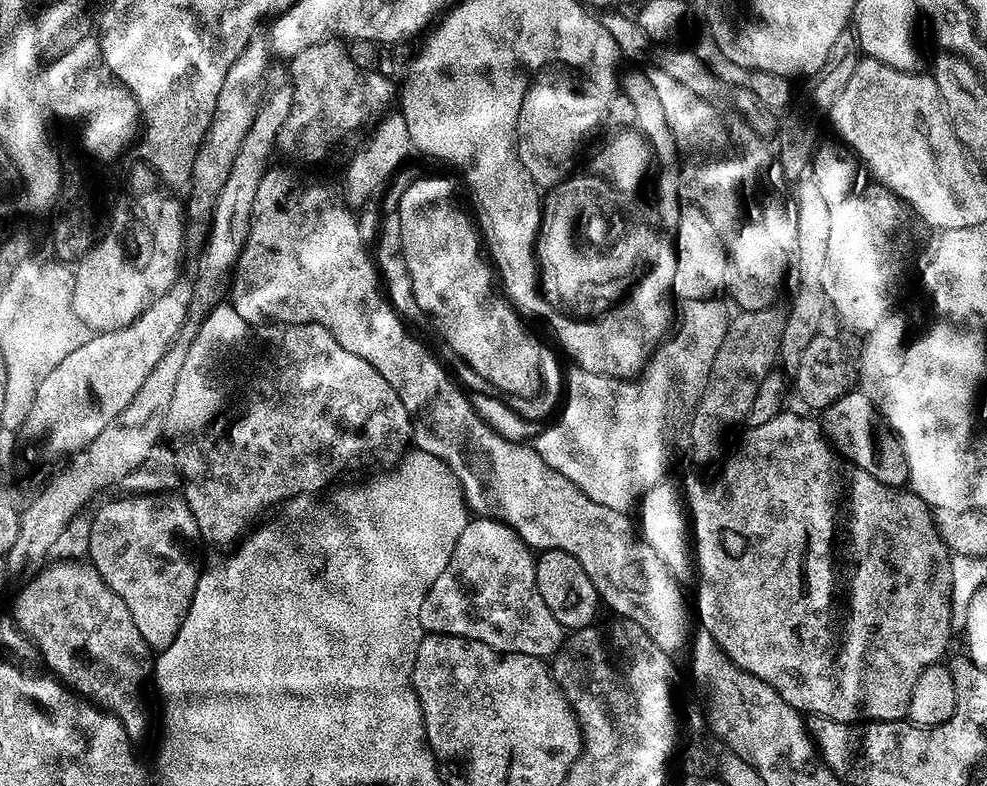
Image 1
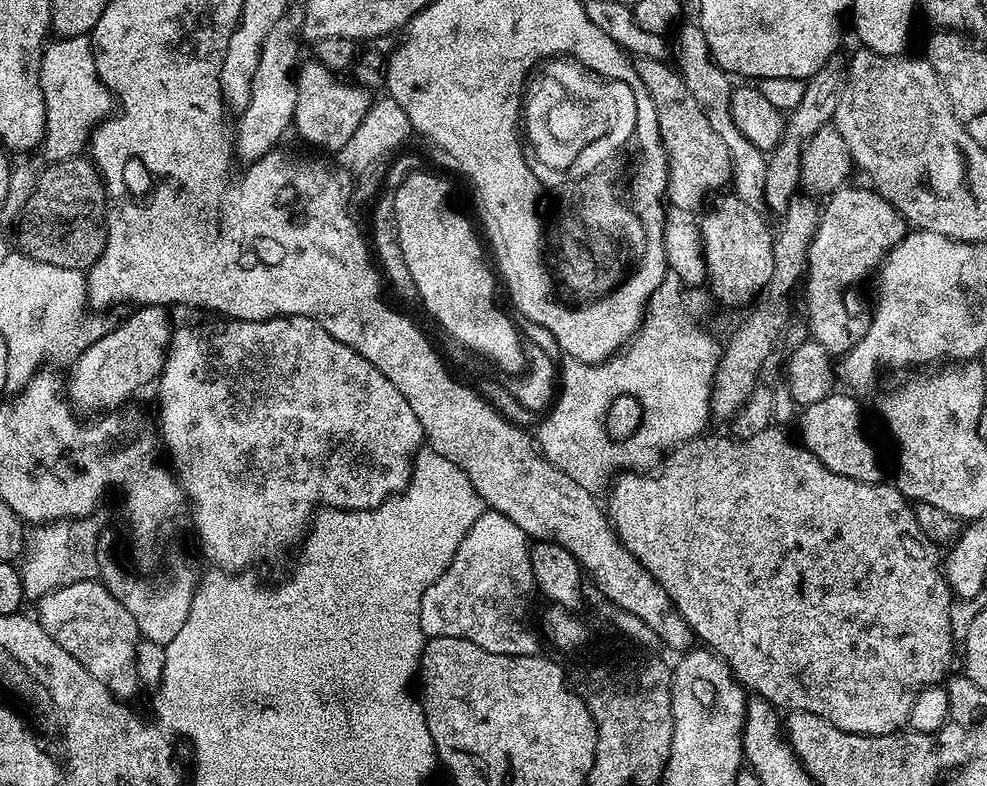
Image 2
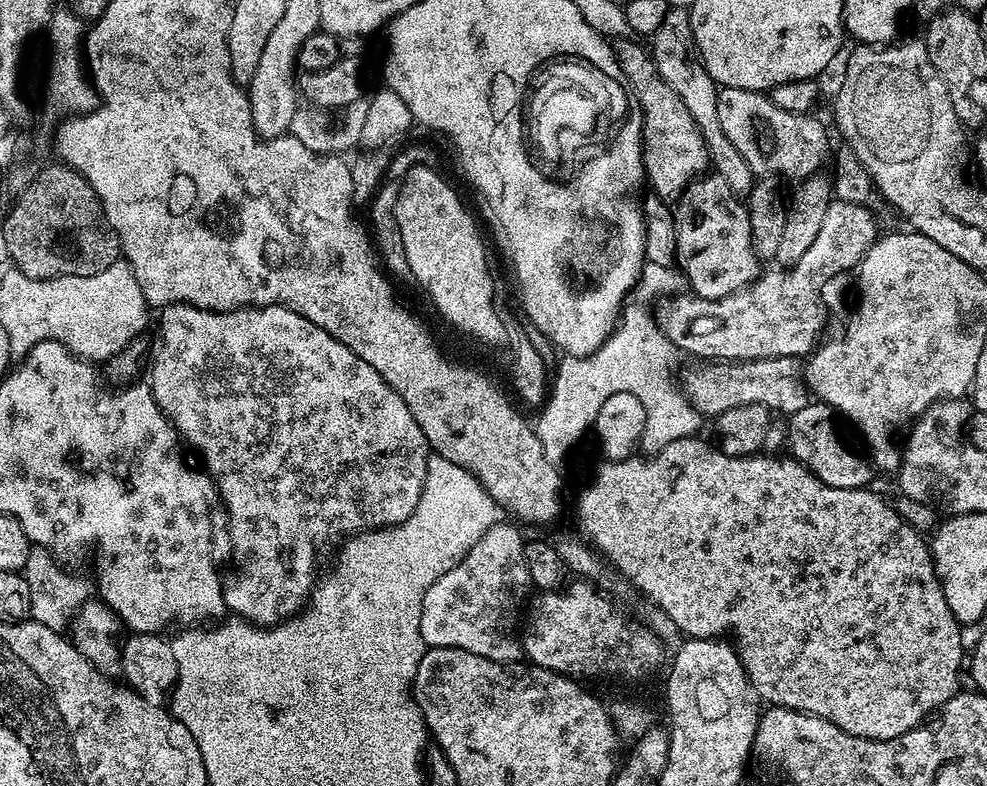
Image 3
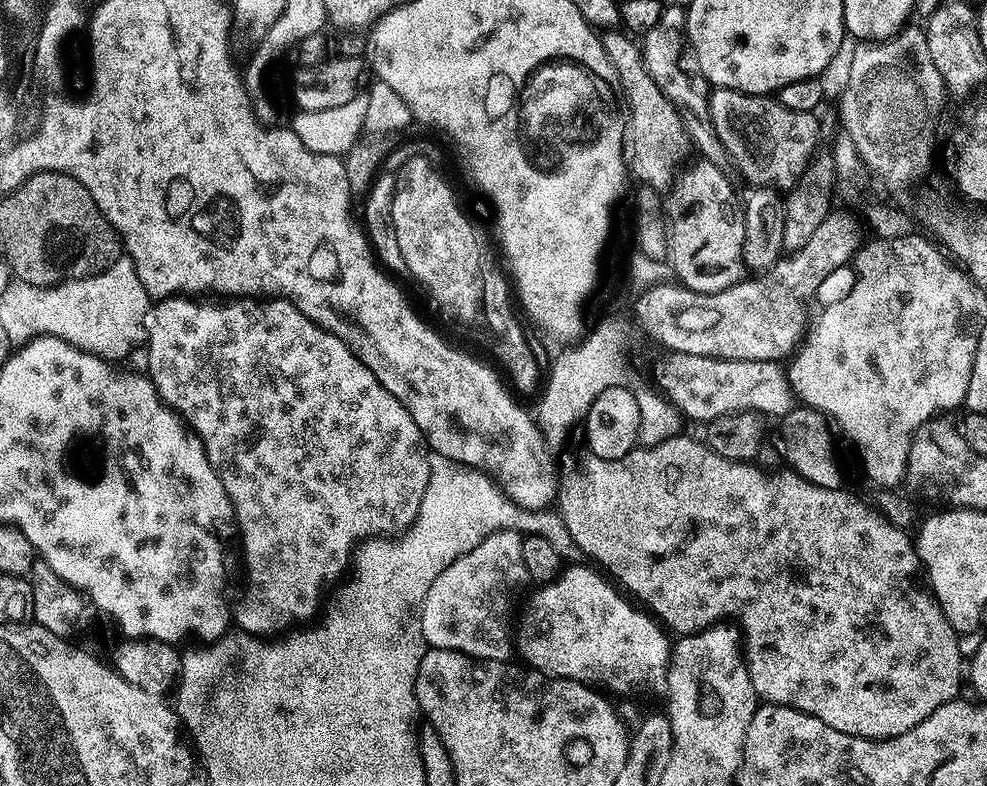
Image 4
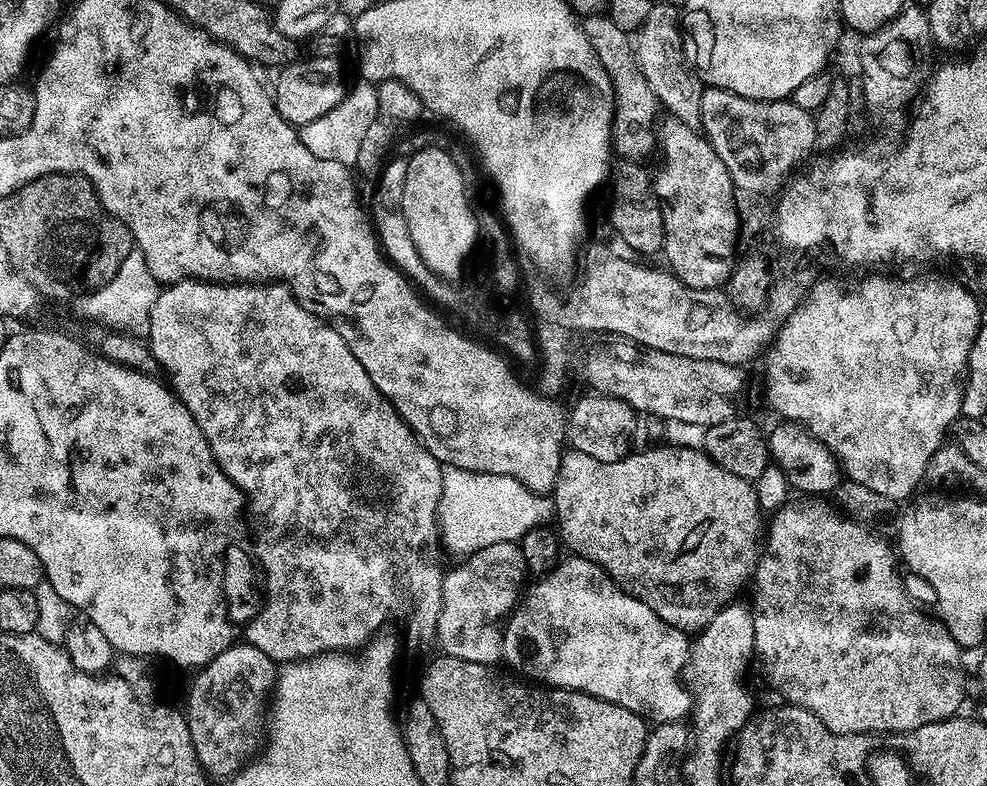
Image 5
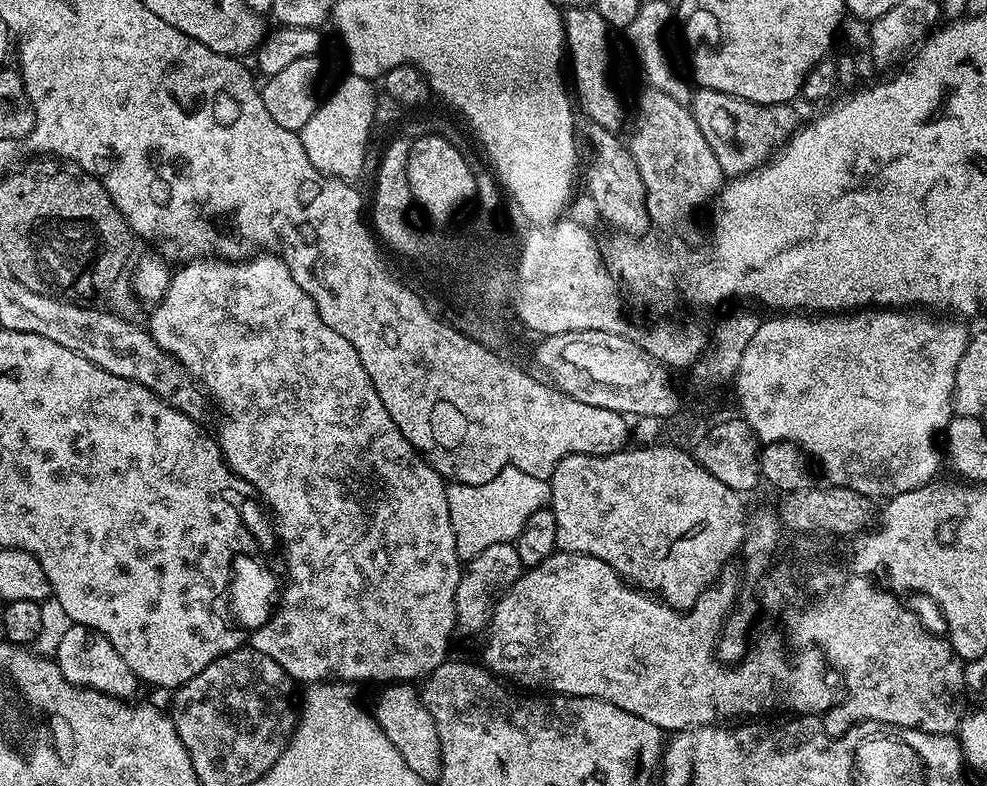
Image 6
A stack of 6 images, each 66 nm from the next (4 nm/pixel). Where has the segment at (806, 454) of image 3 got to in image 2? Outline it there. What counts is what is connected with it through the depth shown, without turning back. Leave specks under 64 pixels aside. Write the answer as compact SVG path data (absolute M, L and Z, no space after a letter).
M834 390L826 398L807 405L800 416L799 443L814 454L830 470L858 482L878 484L885 479L880 469L880 456L864 433L864 420L860 417L861 401L847 391Z

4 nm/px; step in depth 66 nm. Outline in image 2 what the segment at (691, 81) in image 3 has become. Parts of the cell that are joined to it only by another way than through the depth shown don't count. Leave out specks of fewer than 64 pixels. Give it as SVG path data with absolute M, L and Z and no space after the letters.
M681 23L674 32L674 37L676 36L676 44L674 40L675 67L680 77L684 79L686 90L706 114L706 122L710 122L710 126L714 128L714 134L718 134L718 138L722 140L722 146L726 146L726 154L732 159L735 171L737 173L752 172L756 168L756 163L762 160L762 153L744 137L742 130L736 125L736 119L732 117L732 108L728 103L732 97L733 81L729 73L723 72L714 62L710 54L710 46L706 46L706 34L702 34L699 23L683 24Z

